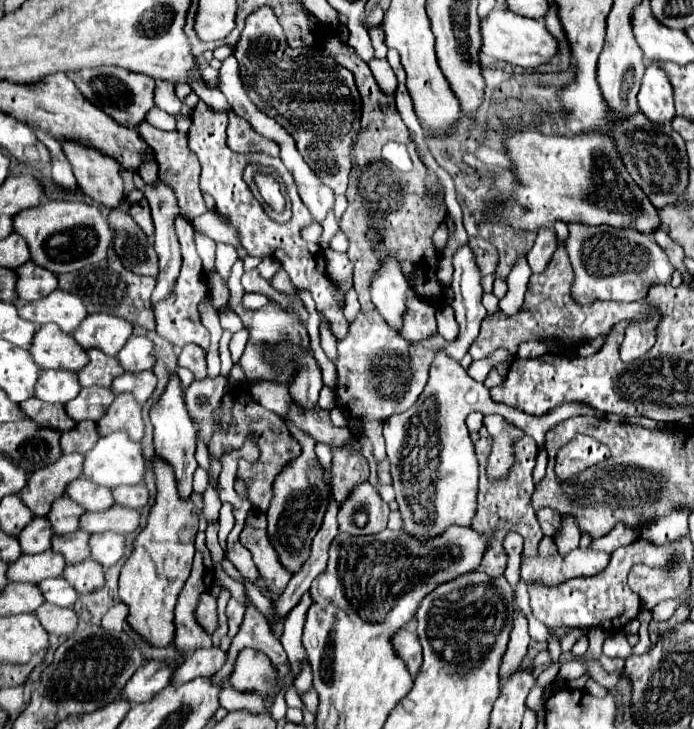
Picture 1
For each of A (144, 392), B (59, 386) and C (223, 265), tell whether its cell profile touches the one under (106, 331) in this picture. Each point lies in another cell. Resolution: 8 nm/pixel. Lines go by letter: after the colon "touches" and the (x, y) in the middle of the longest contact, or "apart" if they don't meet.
A: apart
B: apart
C: apart

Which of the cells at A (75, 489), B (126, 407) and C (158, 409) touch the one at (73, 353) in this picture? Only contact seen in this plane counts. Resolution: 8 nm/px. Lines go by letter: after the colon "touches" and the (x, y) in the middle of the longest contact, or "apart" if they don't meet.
A: apart
B: apart
C: apart

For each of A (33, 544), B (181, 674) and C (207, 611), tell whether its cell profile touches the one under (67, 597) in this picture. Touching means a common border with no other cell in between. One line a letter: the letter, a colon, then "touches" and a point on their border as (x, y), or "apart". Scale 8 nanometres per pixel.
A: apart
B: apart
C: apart

